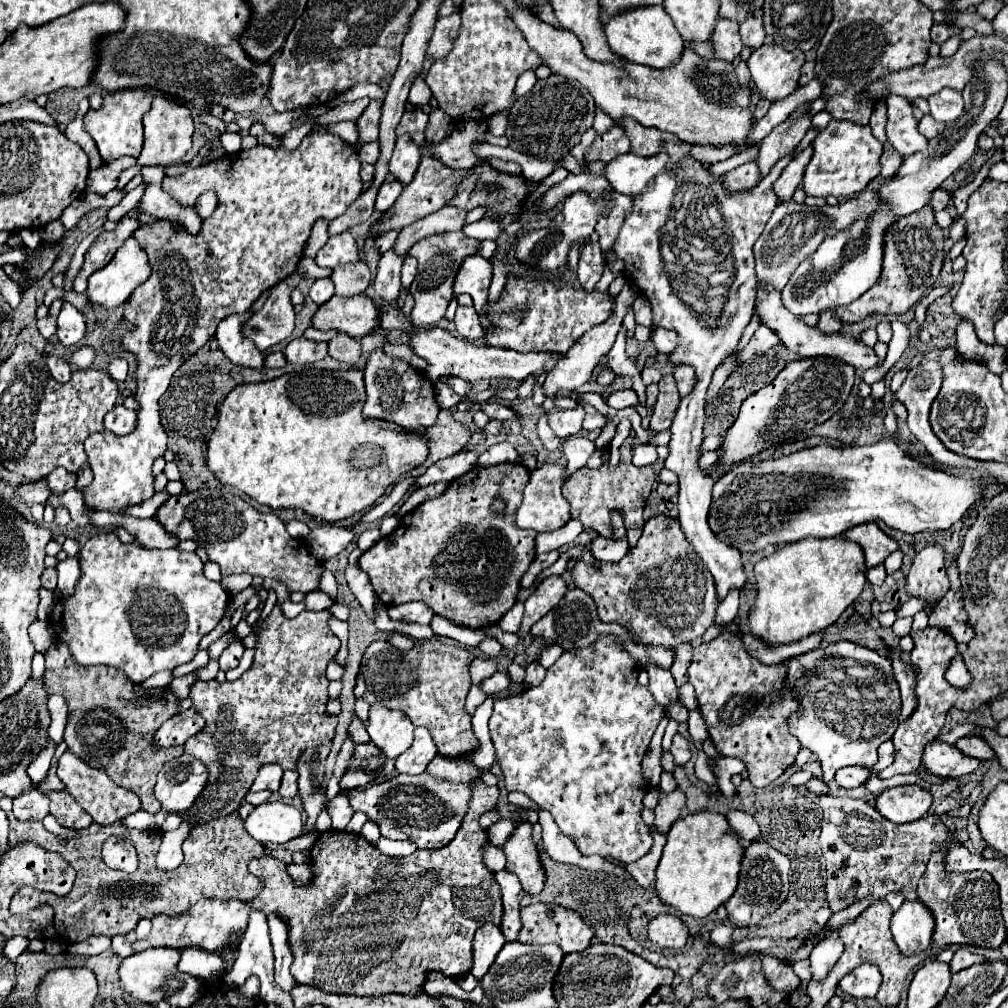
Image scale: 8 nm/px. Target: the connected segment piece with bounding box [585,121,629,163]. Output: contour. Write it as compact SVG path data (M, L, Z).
M615 121L615 125L611 127L611 131L607 131L605 135L599 135L591 147L589 153L585 153L585 161L613 161L613 157L625 155L629 151L629 139L625 137L625 133L621 131L619 123Z

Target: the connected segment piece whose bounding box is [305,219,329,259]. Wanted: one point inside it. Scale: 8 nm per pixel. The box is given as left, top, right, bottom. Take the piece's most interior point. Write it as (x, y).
(319, 235)

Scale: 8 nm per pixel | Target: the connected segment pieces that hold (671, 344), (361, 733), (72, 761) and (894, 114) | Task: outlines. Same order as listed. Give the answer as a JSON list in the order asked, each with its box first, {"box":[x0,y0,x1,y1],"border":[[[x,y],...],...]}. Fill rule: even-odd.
[{"box":[653,329,677,355],"border":[[[657,329],[653,333],[653,343],[655,343],[657,351],[669,355],[677,347],[677,333],[673,333],[669,329]]]},{"box":[347,717,369,743],"border":[[[353,717],[347,733],[349,733],[349,737],[351,737],[355,743],[367,743],[367,741],[369,741],[369,735],[367,735],[367,731],[365,731],[365,725],[359,721],[359,717]]]},{"box":[57,753,141,825],"border":[[[63,753],[61,755],[61,769],[57,769],[57,777],[63,781],[65,789],[73,795],[73,799],[79,801],[79,805],[93,817],[95,823],[99,825],[111,825],[117,819],[135,813],[141,805],[141,801],[137,799],[137,795],[129,789],[121,789],[119,785],[115,785],[103,771],[89,767],[87,763],[83,763],[79,757],[75,757],[73,753]]]},{"box":[887,97,929,157],"border":[[[889,97],[887,105],[887,141],[903,157],[925,149],[929,143],[925,135],[917,131],[917,121],[911,115],[911,103],[903,97]]]}]

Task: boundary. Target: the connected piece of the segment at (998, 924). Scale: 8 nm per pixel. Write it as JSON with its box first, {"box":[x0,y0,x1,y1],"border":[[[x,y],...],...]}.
{"box":[917,833,1005,947],"border":[[[952,833],[949,841],[933,853],[927,871],[923,873],[917,895],[923,905],[935,917],[933,941],[939,947],[947,945],[977,945],[977,947],[999,947],[1005,941],[1005,925],[999,911],[999,887],[989,873],[969,871],[969,873],[947,873],[943,867],[945,851],[951,841],[959,841]]]}

